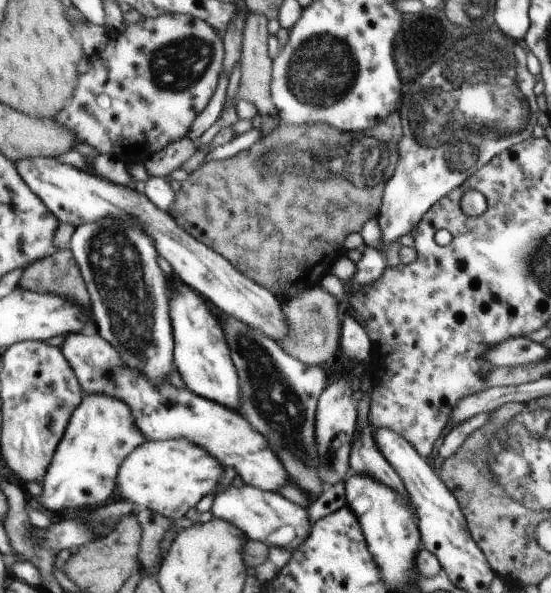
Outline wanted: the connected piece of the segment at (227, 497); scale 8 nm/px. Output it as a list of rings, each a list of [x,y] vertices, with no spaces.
[[[230,484],[224,490],[215,488],[212,493],[212,517],[233,524],[247,540],[258,541],[267,548],[284,547],[292,551],[309,538],[311,525],[306,508],[290,503],[278,492],[261,491],[245,484],[236,488]]]

